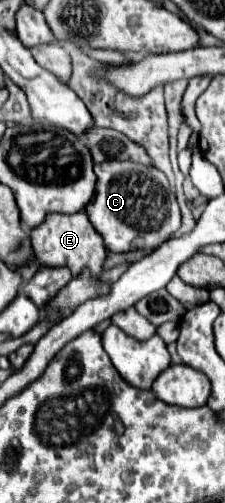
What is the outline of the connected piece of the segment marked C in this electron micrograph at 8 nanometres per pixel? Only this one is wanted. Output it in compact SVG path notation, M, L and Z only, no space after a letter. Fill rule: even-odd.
M103 162L95 166L97 188L95 198L87 204L87 216L95 230L103 236L107 250L133 252L157 250L181 226L181 212L175 192L167 176L153 168L135 162Z

